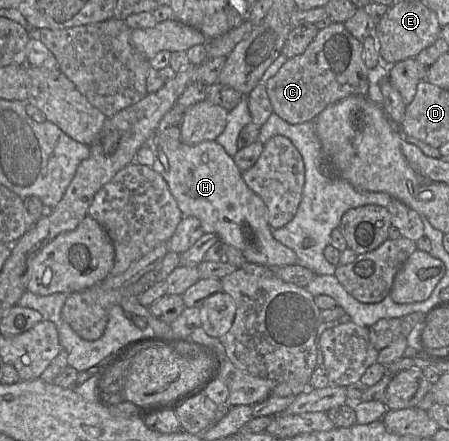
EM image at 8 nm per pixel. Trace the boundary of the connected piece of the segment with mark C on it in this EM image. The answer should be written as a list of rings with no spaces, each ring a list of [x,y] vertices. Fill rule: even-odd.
[[[333,22],[330,26],[318,31],[315,39],[301,55],[287,59],[279,71],[265,82],[265,85],[273,112],[289,124],[301,124],[314,121],[326,107],[348,96],[367,96],[368,71],[363,60],[362,43],[346,29],[344,23]]]

